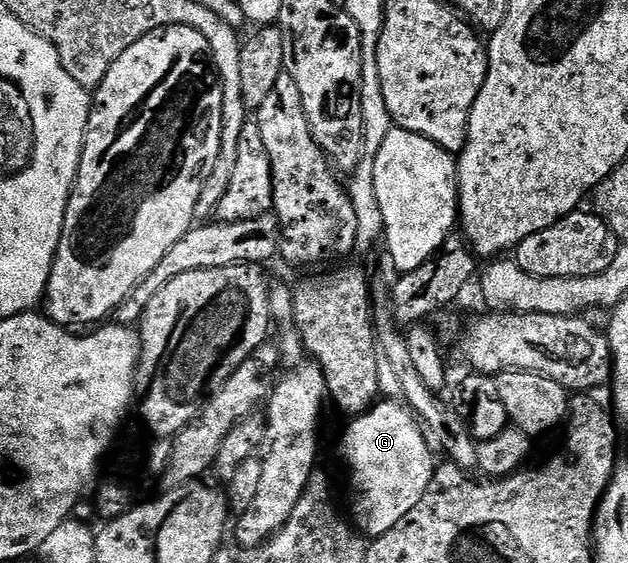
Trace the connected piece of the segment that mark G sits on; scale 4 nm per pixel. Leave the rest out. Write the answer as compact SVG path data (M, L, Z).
M378 402L365 414L356 416L345 431L345 459L349 462L349 483L353 486L349 491L349 507L353 510L351 523L365 537L376 537L387 533L387 529L395 529L395 525L415 509L435 470L433 455L425 444L427 435L422 424L408 406L397 403Z

